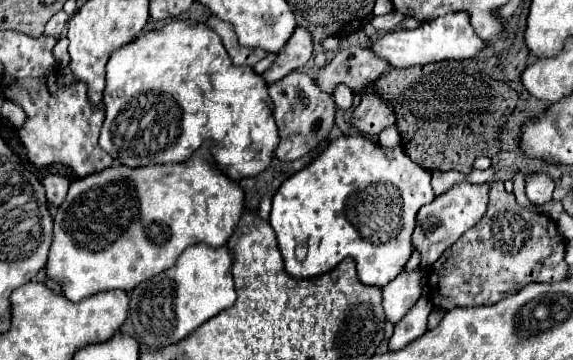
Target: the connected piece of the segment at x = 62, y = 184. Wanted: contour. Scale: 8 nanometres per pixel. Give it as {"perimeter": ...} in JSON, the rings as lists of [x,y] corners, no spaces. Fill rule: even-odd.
{"perimeter":[[[57,173],[47,175],[47,177],[43,179],[45,191],[47,191],[47,201],[53,203],[55,207],[59,207],[59,205],[65,201],[65,197],[67,197],[69,183],[71,183],[71,181],[69,181],[69,177],[65,177],[65,175],[57,175]]]}

